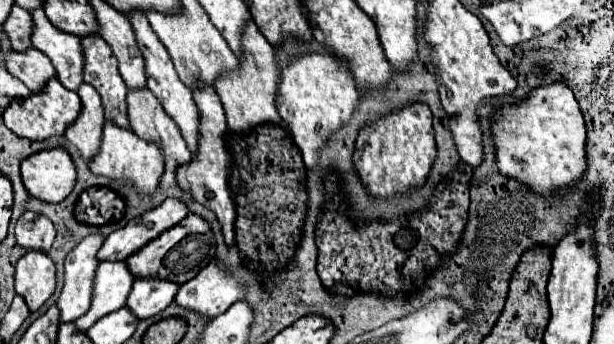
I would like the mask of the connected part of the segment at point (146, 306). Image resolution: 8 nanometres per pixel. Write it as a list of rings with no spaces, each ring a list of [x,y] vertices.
[[[135,281],[127,299],[127,307],[139,319],[153,317],[171,305],[177,289],[179,285],[173,285],[173,281]]]

